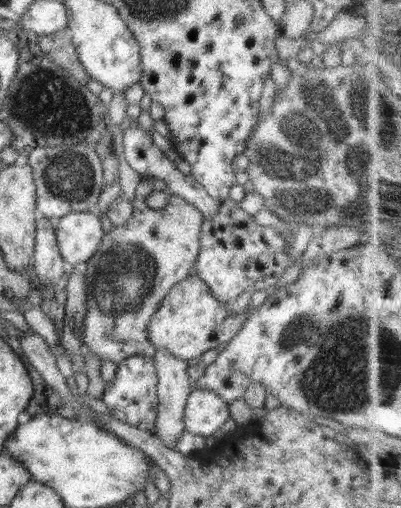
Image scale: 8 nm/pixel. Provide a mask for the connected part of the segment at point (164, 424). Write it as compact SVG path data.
M159 351L152 355L156 367L158 412L155 420L156 436L163 442L165 447L174 449L176 441L184 432L186 425L184 424L184 414L186 409L186 401L189 394L195 389L193 381L188 374L187 360L179 359L168 351Z

